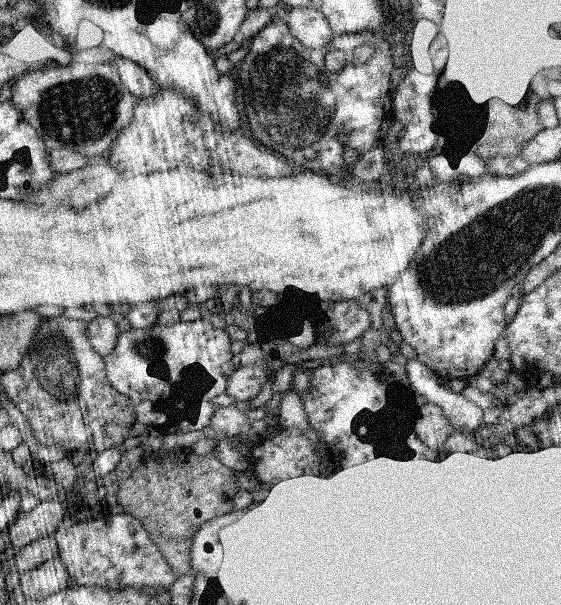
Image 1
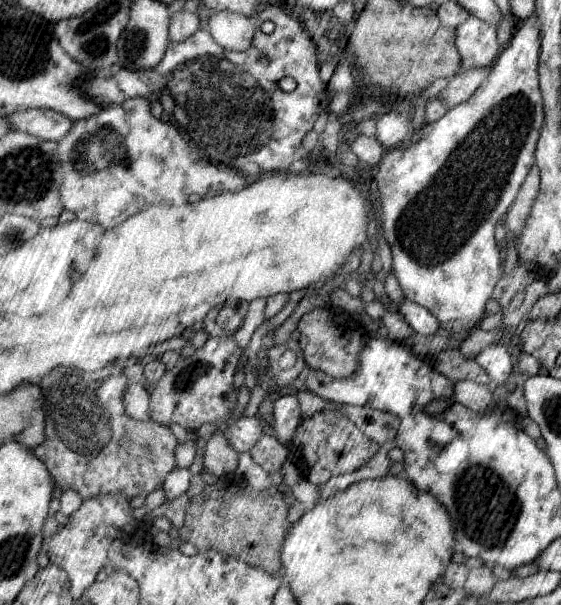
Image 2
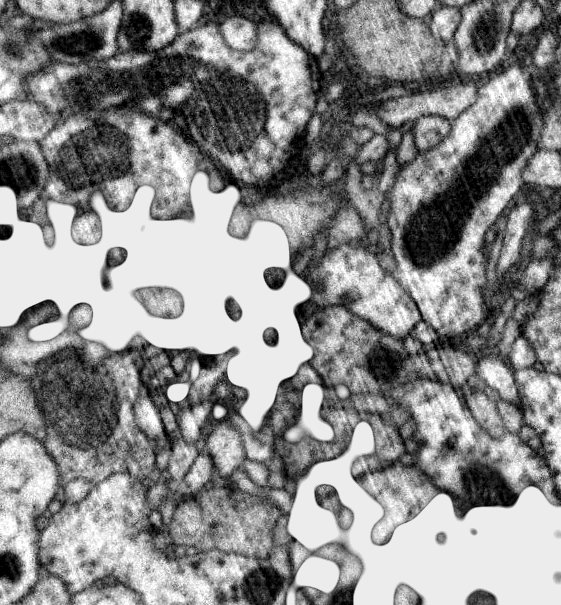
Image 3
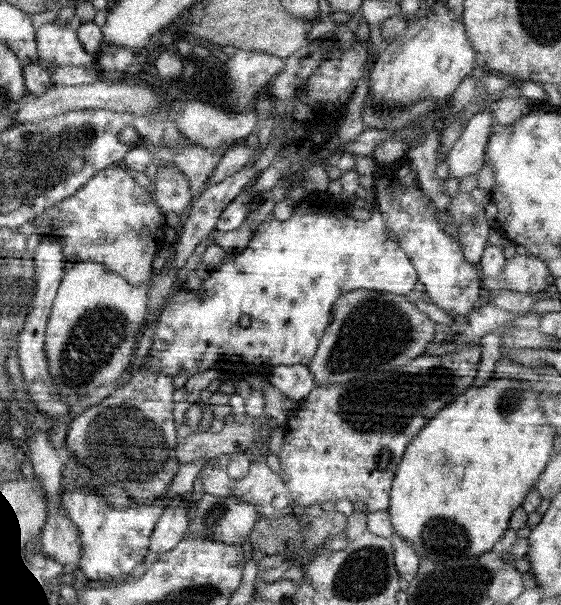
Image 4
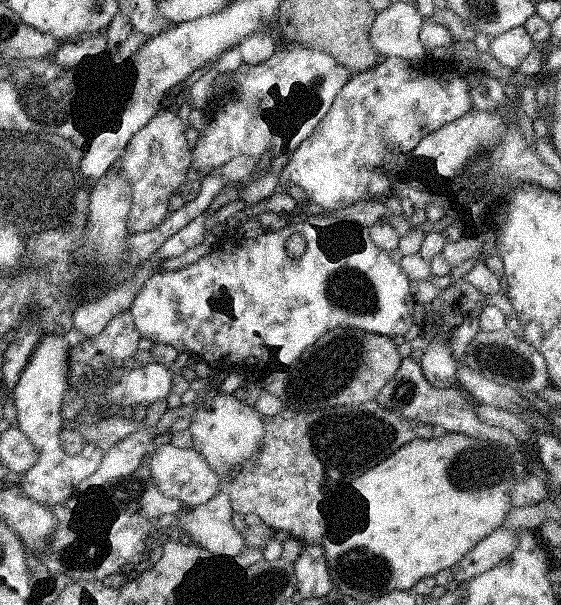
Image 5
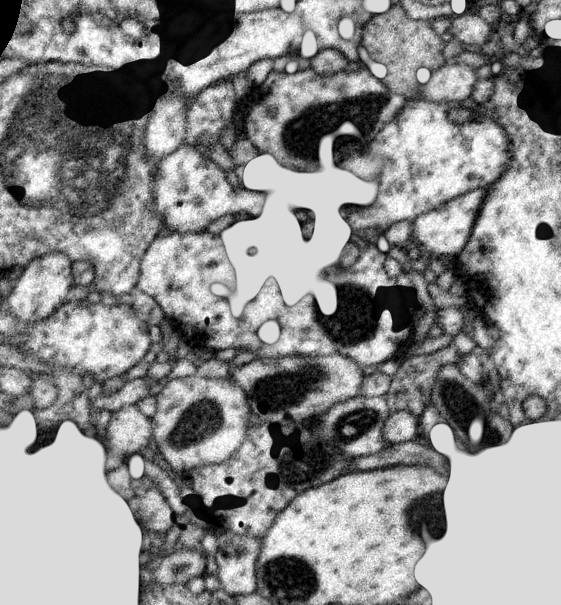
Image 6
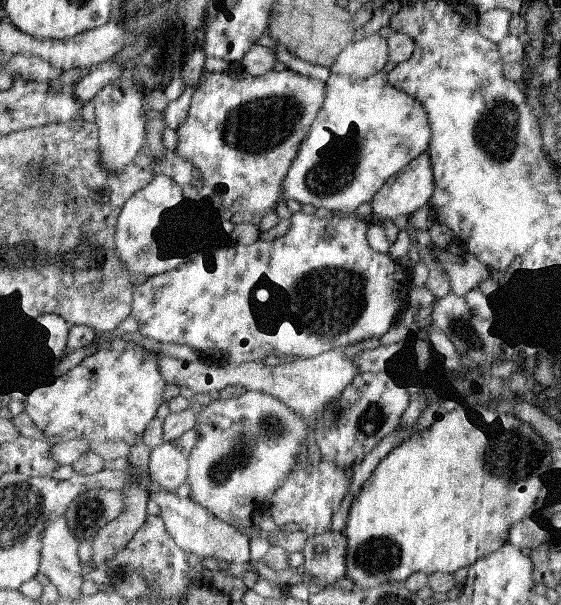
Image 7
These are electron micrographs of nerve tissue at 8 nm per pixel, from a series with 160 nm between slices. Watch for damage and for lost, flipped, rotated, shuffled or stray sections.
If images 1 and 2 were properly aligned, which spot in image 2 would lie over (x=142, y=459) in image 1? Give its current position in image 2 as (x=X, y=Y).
(x=197, y=494)

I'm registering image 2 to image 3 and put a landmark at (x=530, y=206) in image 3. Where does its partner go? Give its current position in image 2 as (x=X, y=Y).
(x=530, y=206)

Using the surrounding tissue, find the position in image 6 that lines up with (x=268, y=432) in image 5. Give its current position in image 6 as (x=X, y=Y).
(x=231, y=423)

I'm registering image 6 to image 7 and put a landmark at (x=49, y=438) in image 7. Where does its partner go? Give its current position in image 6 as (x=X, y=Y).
(x=20, y=365)

